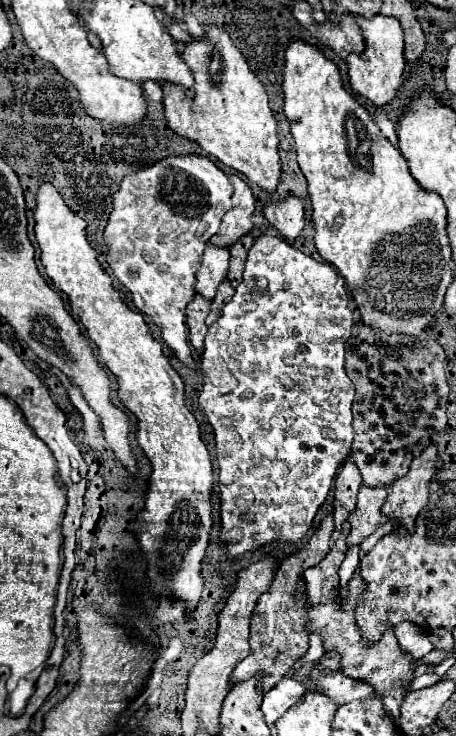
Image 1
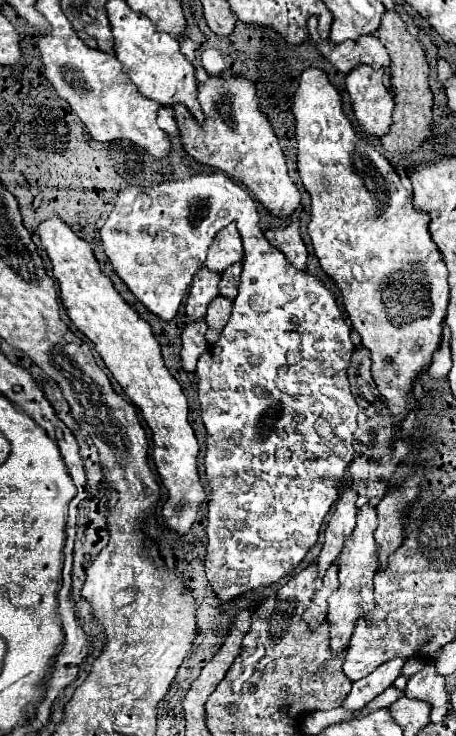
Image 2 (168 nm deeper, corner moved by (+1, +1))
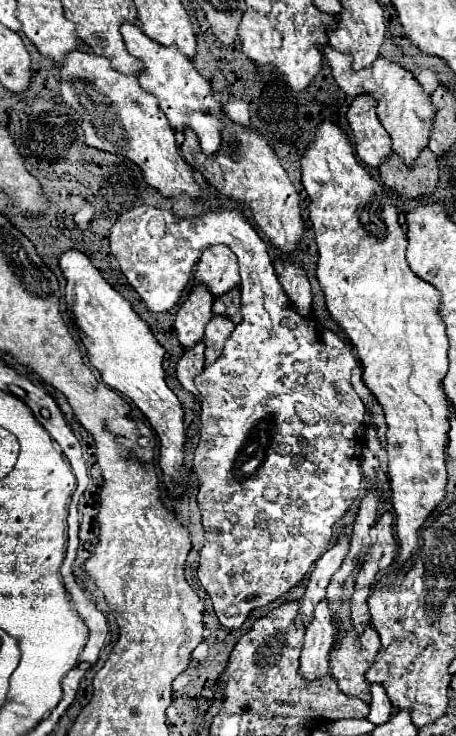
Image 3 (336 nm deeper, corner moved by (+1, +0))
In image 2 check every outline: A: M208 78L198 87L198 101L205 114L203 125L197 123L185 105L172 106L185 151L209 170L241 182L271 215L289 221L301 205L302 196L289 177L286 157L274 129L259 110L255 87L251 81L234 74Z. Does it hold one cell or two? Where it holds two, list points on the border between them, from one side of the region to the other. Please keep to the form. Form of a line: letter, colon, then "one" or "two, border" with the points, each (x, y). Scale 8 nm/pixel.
A: one

